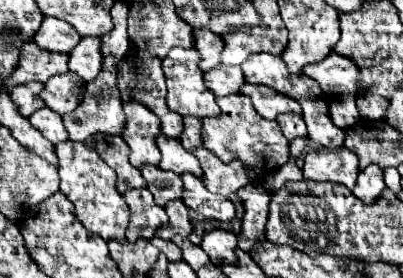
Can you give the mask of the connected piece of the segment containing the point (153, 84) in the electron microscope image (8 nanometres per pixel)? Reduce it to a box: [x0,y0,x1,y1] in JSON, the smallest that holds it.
[118,49,184,137]

